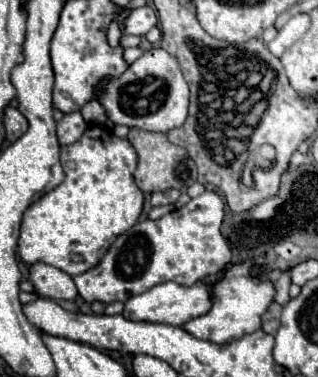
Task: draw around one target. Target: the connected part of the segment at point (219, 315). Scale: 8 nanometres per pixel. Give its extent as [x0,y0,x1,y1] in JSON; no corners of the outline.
[183,258,275,344]

